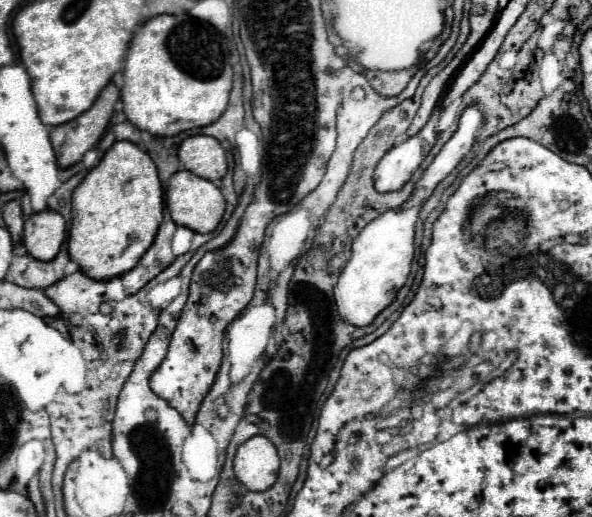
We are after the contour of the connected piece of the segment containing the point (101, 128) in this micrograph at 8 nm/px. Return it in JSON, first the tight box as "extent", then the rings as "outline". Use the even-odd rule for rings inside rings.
{"extent":[50,83,118,167],"outline":[[[108,83],[88,111],[84,111],[78,119],[72,119],[70,123],[64,123],[62,127],[54,127],[50,131],[50,141],[62,167],[70,167],[82,161],[84,153],[100,141],[114,113],[118,95],[118,87],[114,83]]]}

